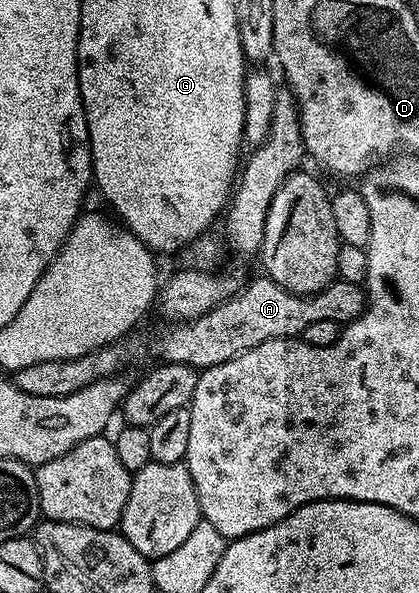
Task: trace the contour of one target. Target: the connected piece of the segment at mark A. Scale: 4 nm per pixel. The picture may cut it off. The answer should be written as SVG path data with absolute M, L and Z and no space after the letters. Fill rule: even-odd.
M259 274L250 285L242 286L214 309L194 320L175 323L174 328L162 328L150 344L150 352L167 364L186 364L189 368L211 368L228 362L252 346L269 340L288 340L301 337L312 322L351 324L366 309L366 290L362 284L333 279L326 288L310 296L290 293L265 274Z

